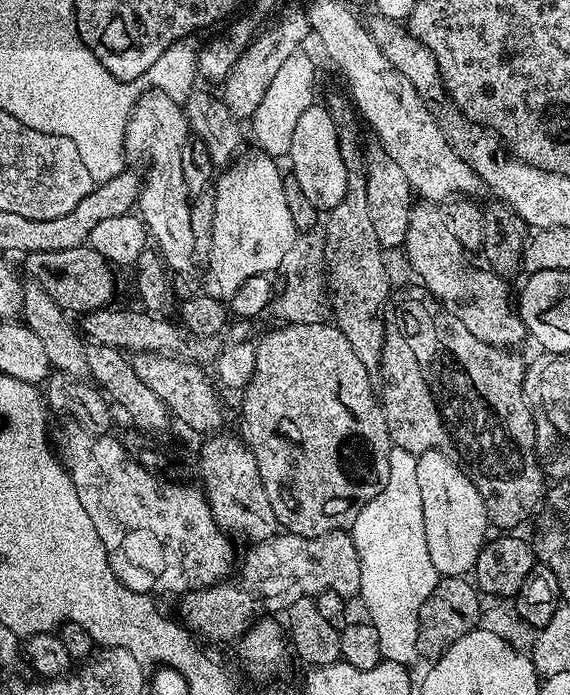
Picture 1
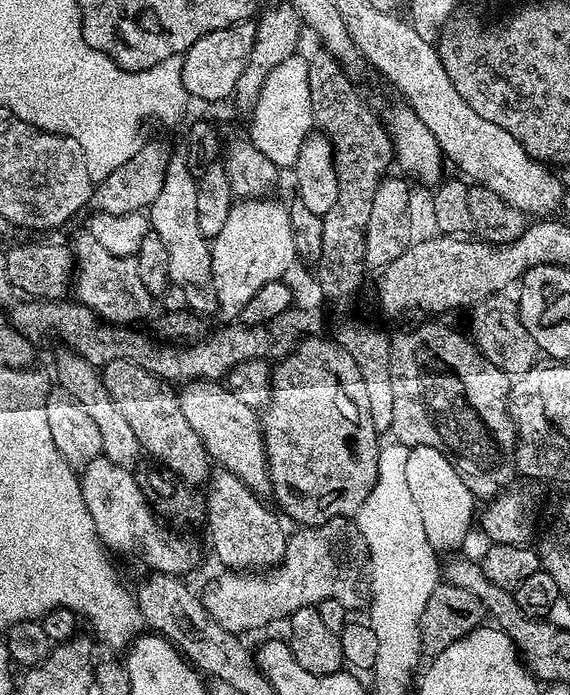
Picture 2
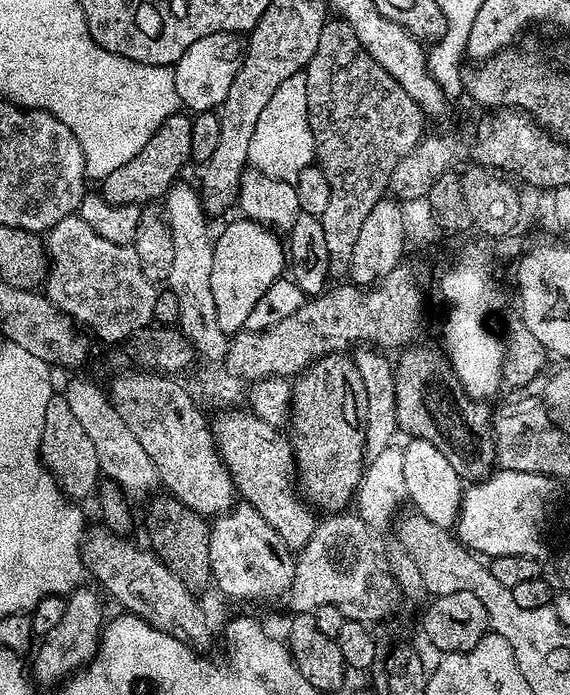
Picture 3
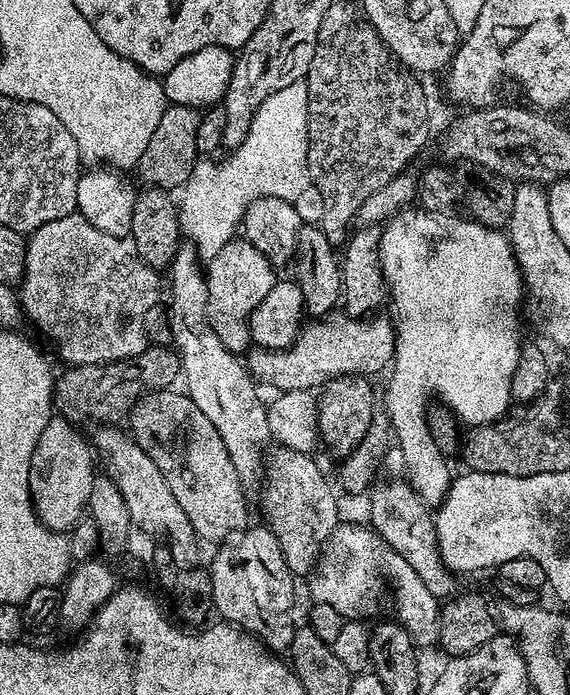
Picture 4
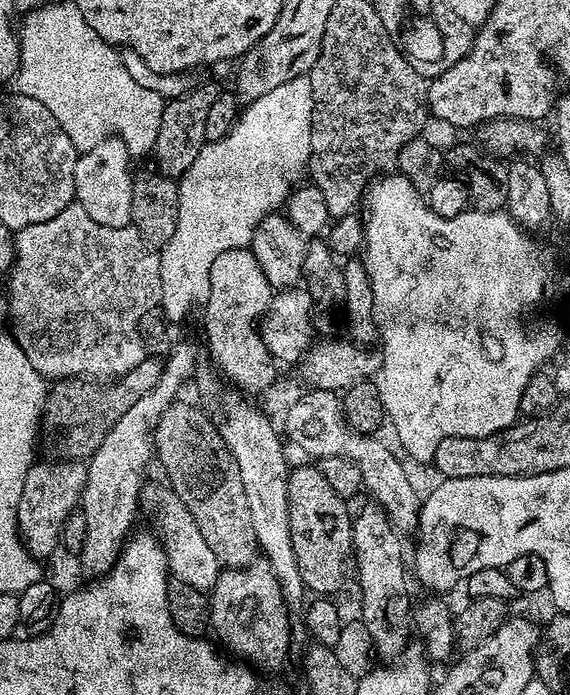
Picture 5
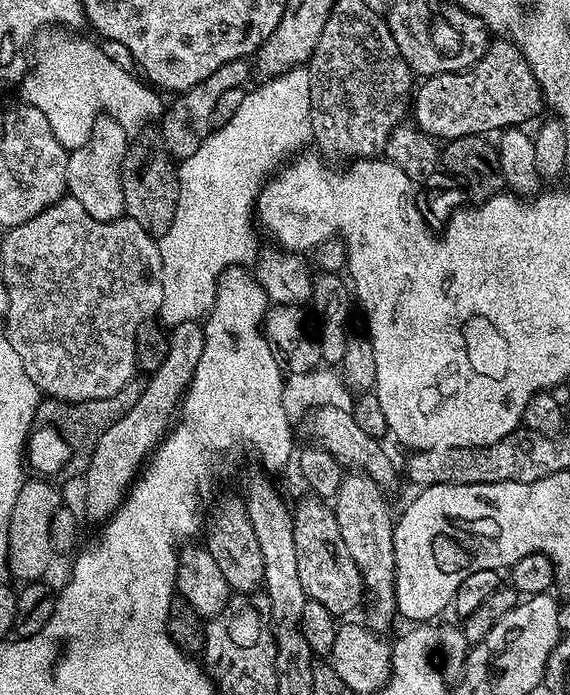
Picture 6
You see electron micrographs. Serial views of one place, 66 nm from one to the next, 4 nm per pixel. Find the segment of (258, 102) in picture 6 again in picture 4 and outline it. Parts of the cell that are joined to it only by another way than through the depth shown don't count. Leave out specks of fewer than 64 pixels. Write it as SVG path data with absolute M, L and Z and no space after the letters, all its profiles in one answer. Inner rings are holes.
M308 85L285 86L278 94L270 94L262 106L258 106L258 114L254 114L254 122L250 122L250 134L242 146L231 149L228 157L217 166L212 158L197 159L190 178L178 196L180 214L180 231L194 245L197 256L207 262L222 250L237 235L247 208L260 197L274 196L294 202L302 190L310 187L308 178Z

